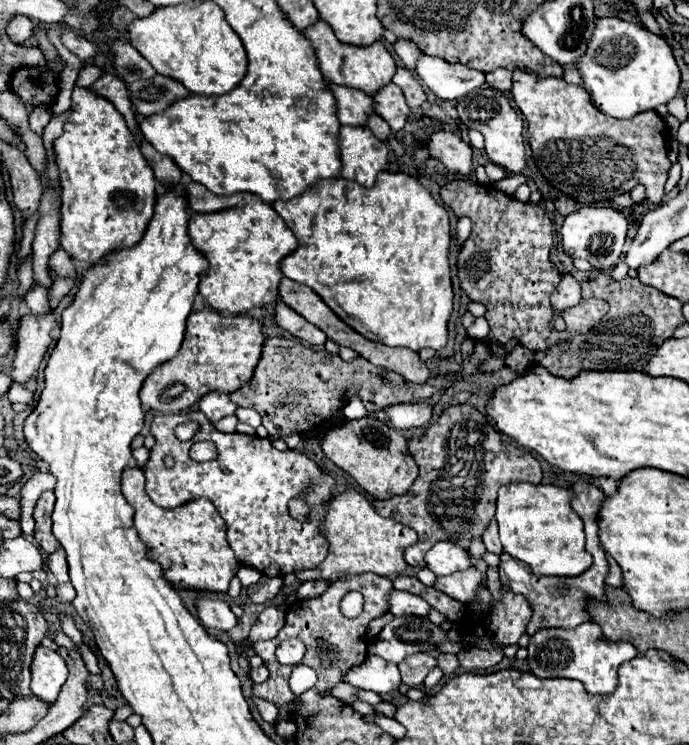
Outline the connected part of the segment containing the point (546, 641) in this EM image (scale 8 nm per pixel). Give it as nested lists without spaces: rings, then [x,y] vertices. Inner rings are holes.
[[[585,622],[575,630],[561,628],[541,628],[529,638],[529,670],[539,678],[573,678],[585,684],[593,694],[611,694],[619,680],[617,670],[625,660],[637,656],[633,644],[627,642],[607,642],[601,626],[595,622]]]

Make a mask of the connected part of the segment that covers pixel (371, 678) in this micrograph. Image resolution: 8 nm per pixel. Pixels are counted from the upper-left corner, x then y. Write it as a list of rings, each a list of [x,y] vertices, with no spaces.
[[[367,656],[367,660],[361,666],[349,670],[343,680],[361,690],[373,690],[377,694],[397,692],[403,686],[397,664],[385,662],[379,656]]]

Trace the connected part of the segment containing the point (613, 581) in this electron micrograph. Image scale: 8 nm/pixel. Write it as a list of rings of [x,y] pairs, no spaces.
[[[607,556],[607,562],[609,562],[609,576],[607,576],[607,584],[609,586],[615,586],[615,588],[623,588],[623,576],[621,576],[621,568],[619,564]]]

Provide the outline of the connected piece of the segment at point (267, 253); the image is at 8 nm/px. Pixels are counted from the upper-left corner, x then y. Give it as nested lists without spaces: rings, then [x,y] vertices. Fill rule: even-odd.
[[[189,182],[185,190],[189,208],[195,210],[189,220],[191,242],[209,260],[209,270],[201,274],[199,294],[211,304],[213,310],[221,314],[245,314],[251,308],[277,302],[277,288],[283,278],[281,260],[297,248],[297,238],[273,210],[273,206],[263,202],[259,196],[253,200],[253,204],[237,206],[241,194],[217,196],[197,182]],[[197,212],[213,212],[213,216],[197,216]]]

